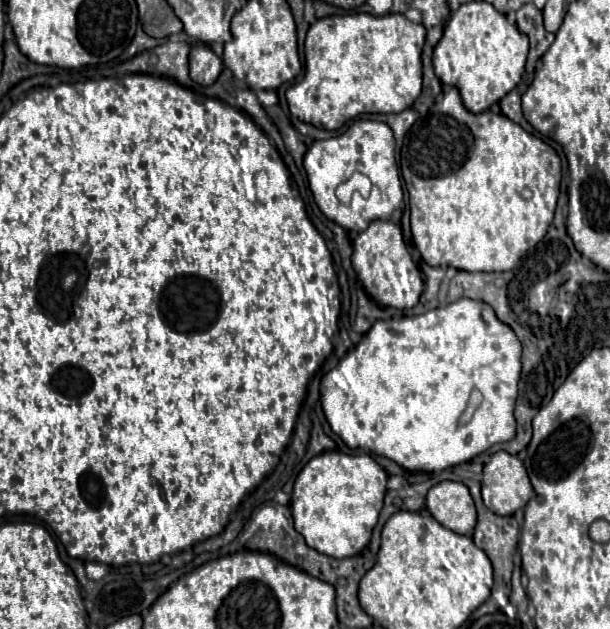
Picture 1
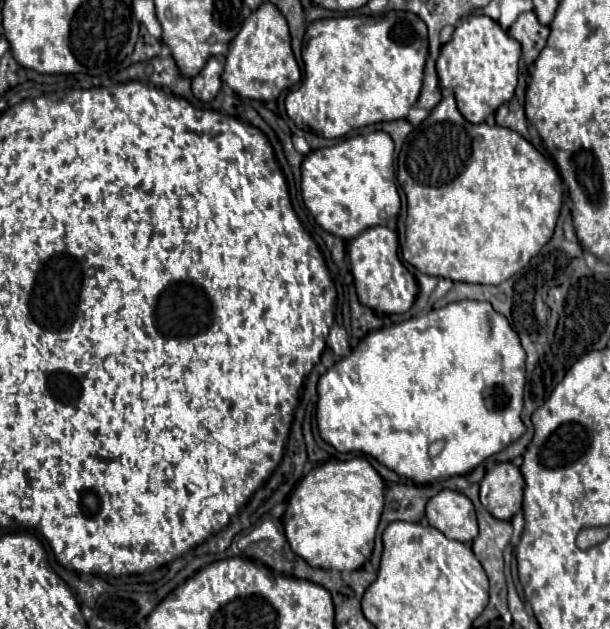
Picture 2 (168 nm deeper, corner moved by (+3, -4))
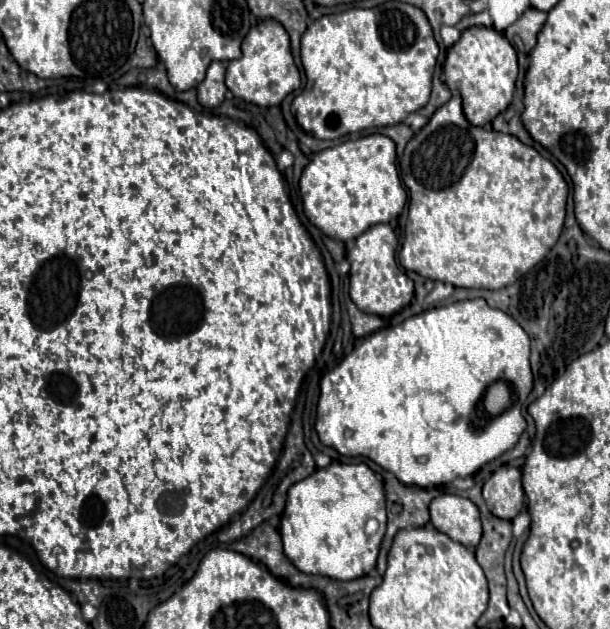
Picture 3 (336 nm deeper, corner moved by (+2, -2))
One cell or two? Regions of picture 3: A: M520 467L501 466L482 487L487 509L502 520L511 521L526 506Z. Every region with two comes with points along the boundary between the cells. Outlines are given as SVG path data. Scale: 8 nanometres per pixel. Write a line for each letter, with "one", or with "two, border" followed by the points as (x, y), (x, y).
A: one

